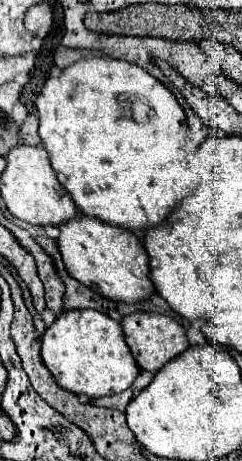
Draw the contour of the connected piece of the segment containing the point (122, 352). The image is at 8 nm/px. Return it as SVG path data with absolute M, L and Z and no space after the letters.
M82 309L64 311L42 335L42 359L44 365L54 375L56 383L76 395L86 395L90 399L114 395L126 391L138 377L140 369L124 341L120 323L112 321L108 315Z

